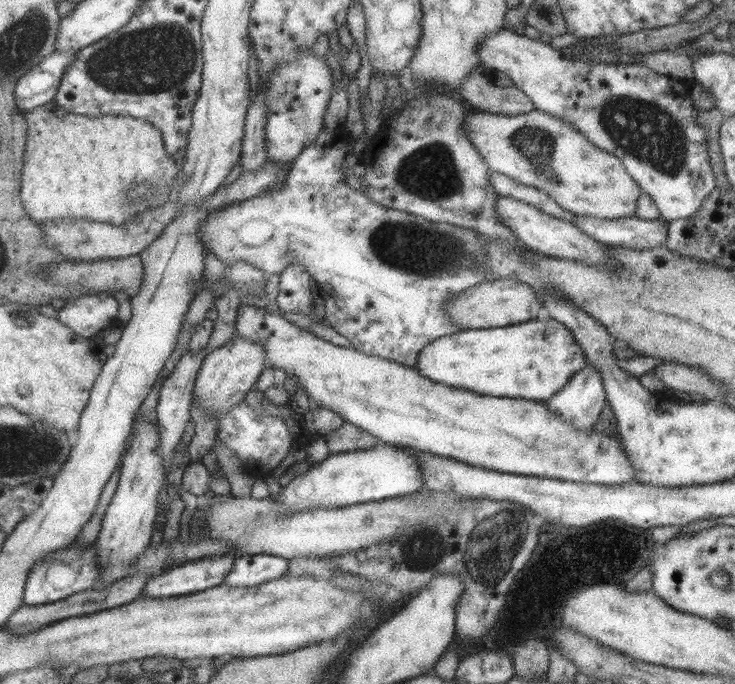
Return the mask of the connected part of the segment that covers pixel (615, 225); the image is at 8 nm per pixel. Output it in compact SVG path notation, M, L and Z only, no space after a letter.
M573 216L573 225L587 236L604 245L623 246L623 248L657 248L667 238L667 227L658 219L641 220L629 218L595 218L595 216Z

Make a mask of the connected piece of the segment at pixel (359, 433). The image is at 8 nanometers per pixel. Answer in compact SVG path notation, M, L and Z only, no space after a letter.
M347 421L332 432L321 436L329 453L370 449L379 444L378 439Z

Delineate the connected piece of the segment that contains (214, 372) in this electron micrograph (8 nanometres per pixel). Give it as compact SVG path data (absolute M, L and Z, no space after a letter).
M233 333L225 344L215 348L201 361L200 368L195 378L193 398L191 402L196 402L200 410L215 417L219 424L221 416L228 414L231 406L244 400L251 386L258 380L261 370L265 368L265 349L261 343L253 343L245 337L239 337Z

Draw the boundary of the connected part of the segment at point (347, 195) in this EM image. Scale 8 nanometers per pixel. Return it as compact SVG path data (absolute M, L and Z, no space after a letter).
M323 126L317 138L297 154L279 190L257 194L232 203L225 210L211 212L203 226L197 228L197 235L203 243L205 256L213 253L225 268L237 262L249 263L268 276L278 275L289 263L303 265L323 299L325 324L347 338L353 350L415 367L417 354L425 344L439 336L459 332L459 325L451 323L443 310L449 296L485 281L485 271L475 267L479 262L485 266L483 241L474 230L381 206L367 198L362 189L349 188L345 180L343 182L341 165L351 140L344 126Z

